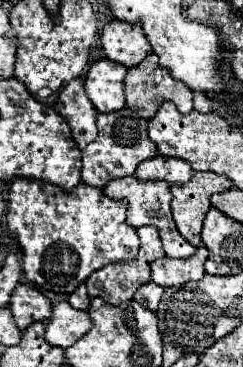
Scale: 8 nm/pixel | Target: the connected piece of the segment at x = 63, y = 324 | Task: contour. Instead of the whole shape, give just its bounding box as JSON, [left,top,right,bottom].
[45,302,91,348]

